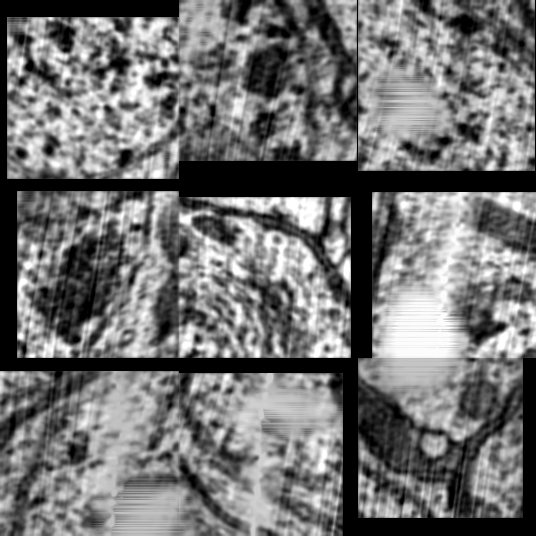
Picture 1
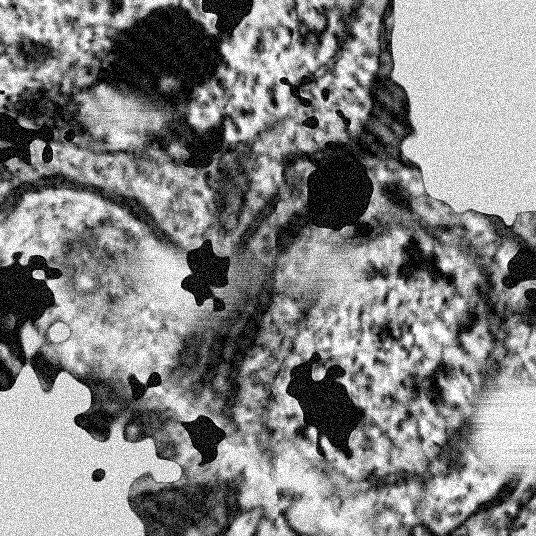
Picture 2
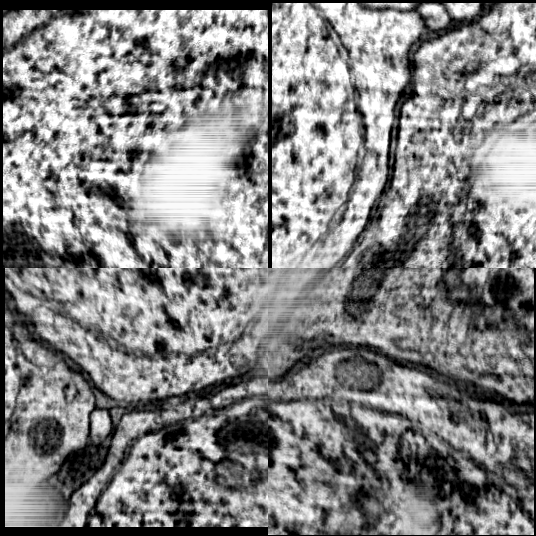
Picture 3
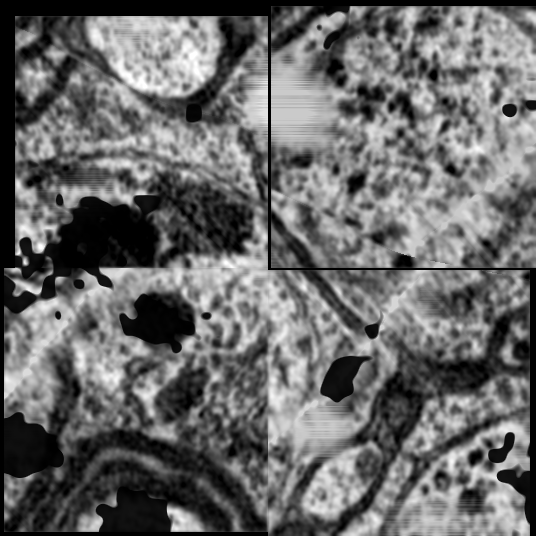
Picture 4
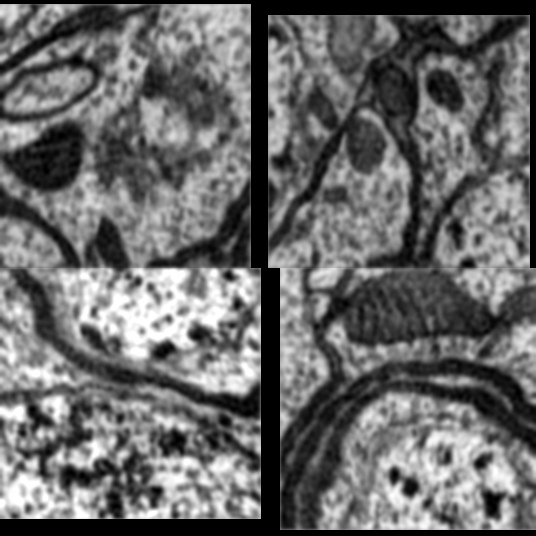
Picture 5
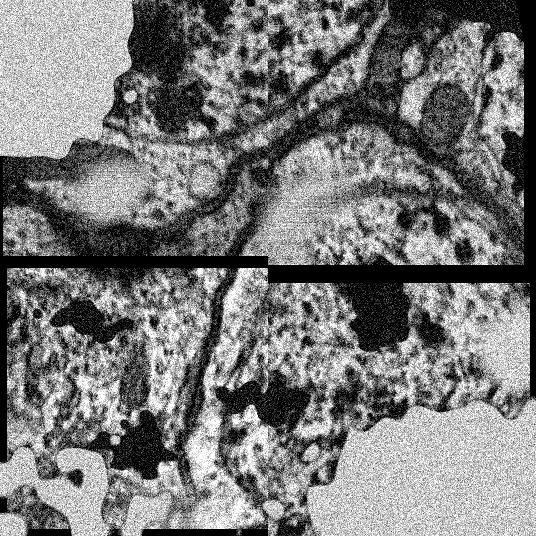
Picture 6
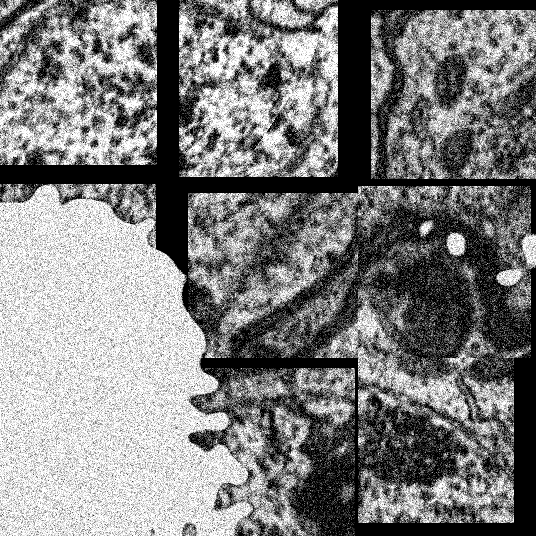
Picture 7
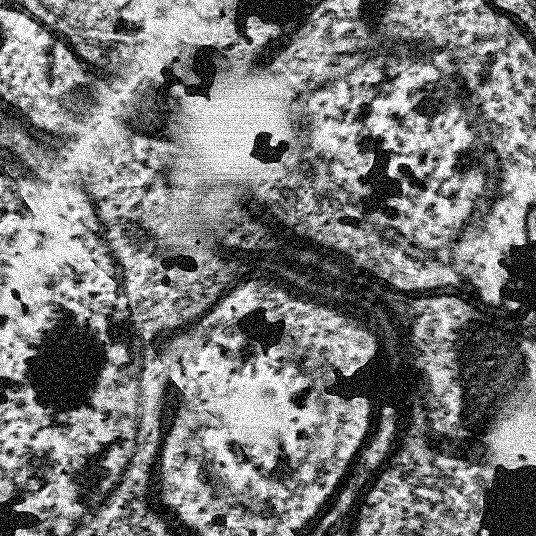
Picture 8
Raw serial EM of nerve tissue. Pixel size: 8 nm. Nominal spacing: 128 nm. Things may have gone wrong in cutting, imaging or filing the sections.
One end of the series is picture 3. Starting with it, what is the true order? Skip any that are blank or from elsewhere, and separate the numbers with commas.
3, 1, 6, 7, 4, 2, 8, 5

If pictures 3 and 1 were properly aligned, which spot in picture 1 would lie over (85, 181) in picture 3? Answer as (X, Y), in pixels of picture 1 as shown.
(364, 90)

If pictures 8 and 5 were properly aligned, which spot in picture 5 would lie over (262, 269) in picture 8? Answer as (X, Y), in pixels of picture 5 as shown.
(319, 517)

